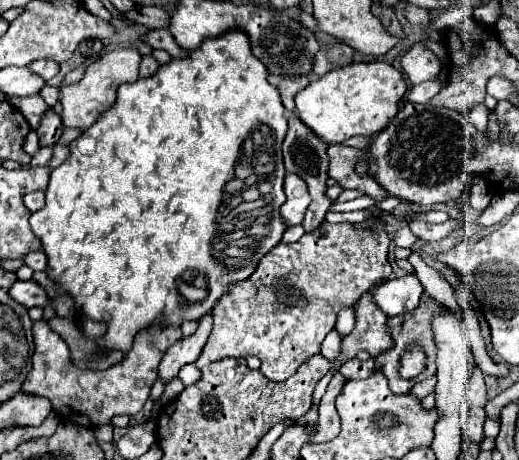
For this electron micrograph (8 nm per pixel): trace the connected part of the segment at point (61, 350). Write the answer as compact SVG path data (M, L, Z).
M44 319L34 323L34 343L36 351L32 355L32 371L22 385L22 391L32 395L42 395L52 401L52 407L76 425L98 427L110 423L114 415L130 415L134 417L144 407L144 397L150 395L150 387L158 377L158 363L164 351L182 337L180 327L168 325L158 327L150 325L148 329L140 329L134 337L132 349L124 355L124 359L104 371L80 369L74 365L70 357L68 343L54 332Z

